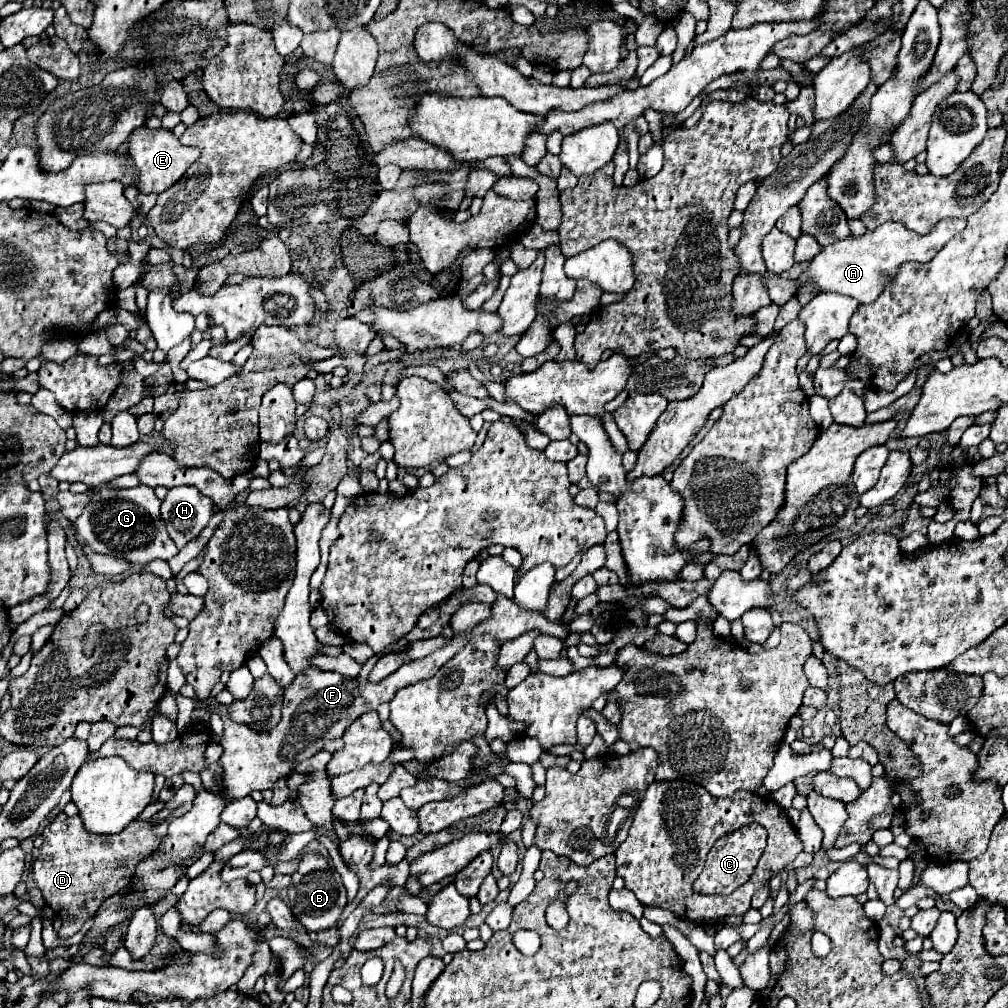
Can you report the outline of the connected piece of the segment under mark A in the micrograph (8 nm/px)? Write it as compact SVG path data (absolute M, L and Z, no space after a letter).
M942 219L932 227L928 235L916 235L902 223L888 221L874 231L868 231L862 237L850 235L848 239L842 239L824 247L822 253L810 261L810 269L798 281L802 285L806 285L808 281L814 281L822 293L834 291L834 293L854 297L860 303L872 303L884 291L886 281L888 279L892 281L896 277L898 267L902 263L906 261L928 263L956 233L958 231L952 231L952 219Z

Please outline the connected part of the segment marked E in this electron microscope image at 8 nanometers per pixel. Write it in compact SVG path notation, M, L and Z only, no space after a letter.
M138 127L130 135L130 147L128 155L134 159L140 177L138 177L138 191L142 193L162 193L168 187L172 187L186 171L188 167L200 157L198 149L184 147L168 129L148 129L148 127Z

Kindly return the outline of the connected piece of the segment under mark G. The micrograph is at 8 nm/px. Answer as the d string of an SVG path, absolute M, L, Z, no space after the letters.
M140 485L134 489L110 489L110 487L92 487L94 499L76 519L76 529L82 541L92 547L96 553L124 557L134 565L148 565L154 559L172 559L178 549L172 543L164 521L160 519L160 499L154 489Z

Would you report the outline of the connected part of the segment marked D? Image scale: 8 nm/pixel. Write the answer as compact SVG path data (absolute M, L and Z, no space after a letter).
M192 803L178 805L178 809L158 825L150 825L150 821L134 821L116 835L90 833L86 831L78 815L68 817L64 813L58 813L34 839L34 845L40 849L40 857L32 867L34 881L42 891L44 901L62 919L62 929L58 931L58 935L66 939L78 933L82 925L96 915L98 907L108 897L120 893L132 879L140 859L144 859L144 855L152 855L152 851L160 847L160 839L164 839L168 823L188 813L190 807Z

